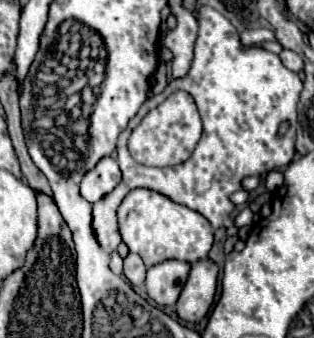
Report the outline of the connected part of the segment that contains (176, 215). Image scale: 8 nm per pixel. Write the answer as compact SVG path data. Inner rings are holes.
M147 188L131 190L121 202L117 210L117 218L119 218L119 232L123 242L131 252L143 258L147 268L161 264L165 260L181 260L195 264L207 258L213 244L213 226L205 216L183 204L173 202L171 198L155 190L147 190Z

